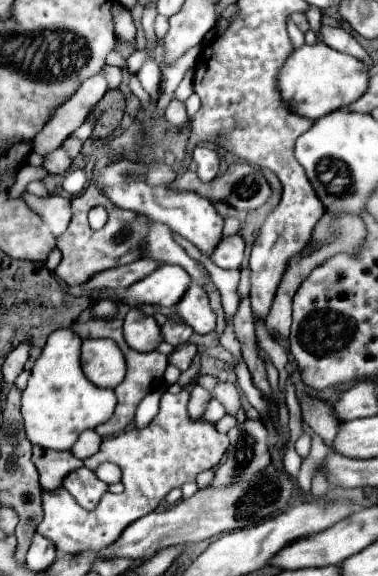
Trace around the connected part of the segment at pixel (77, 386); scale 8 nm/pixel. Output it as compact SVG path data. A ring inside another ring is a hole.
M57 329L51 333L31 369L21 401L29 441L45 449L61 451L71 449L85 429L95 429L97 425L109 421L117 405L117 397L111 389L101 389L85 377L81 369L81 339L75 337L71 329Z

